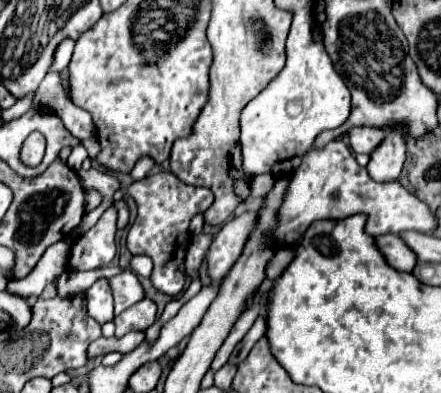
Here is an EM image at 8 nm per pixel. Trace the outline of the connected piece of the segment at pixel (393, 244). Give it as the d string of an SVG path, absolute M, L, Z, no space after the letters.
M384 234L380 238L374 238L374 244L392 268L402 272L412 272L412 268L416 266L418 260L416 254L404 242L400 242L396 234Z

